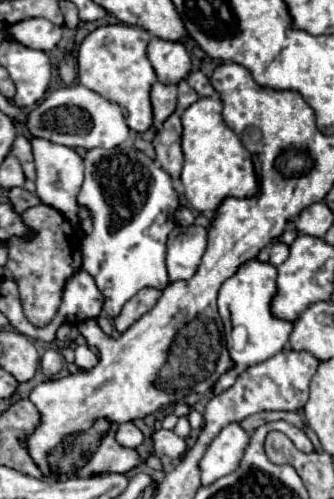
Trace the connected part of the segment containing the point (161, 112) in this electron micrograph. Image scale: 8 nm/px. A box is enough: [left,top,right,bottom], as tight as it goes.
[151,81,177,123]

